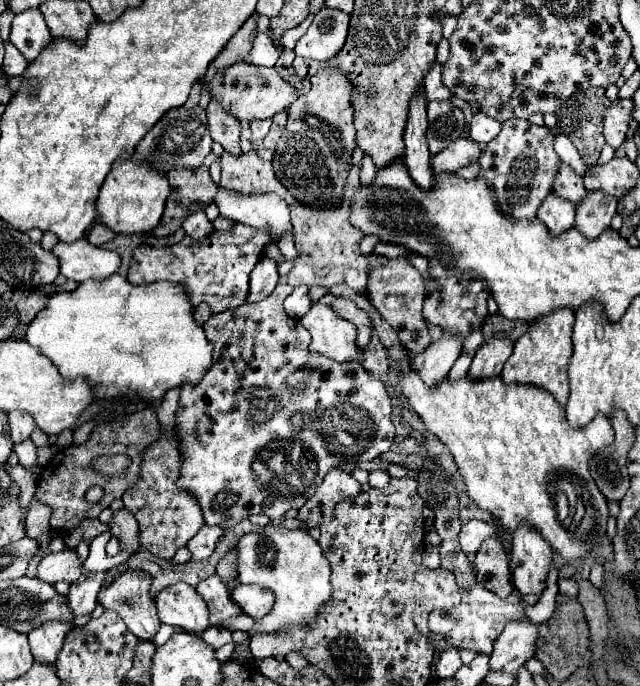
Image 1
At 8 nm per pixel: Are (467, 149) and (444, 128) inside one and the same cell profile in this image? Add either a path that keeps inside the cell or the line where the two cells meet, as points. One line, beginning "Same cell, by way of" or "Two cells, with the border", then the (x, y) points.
Two cells, with the border (432, 155), (442, 152), (451, 142), (460, 137)

